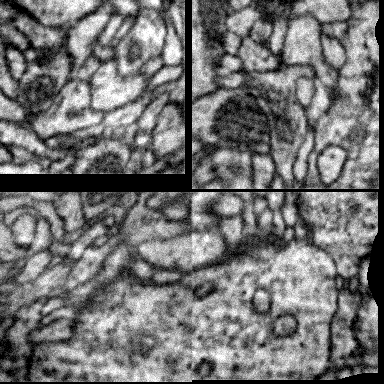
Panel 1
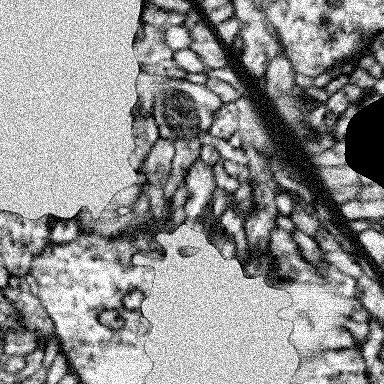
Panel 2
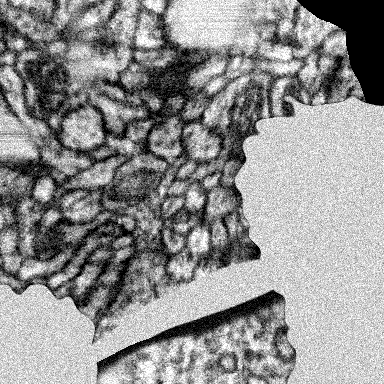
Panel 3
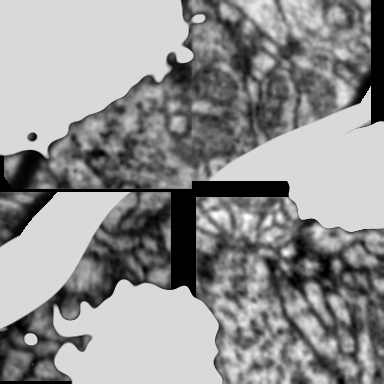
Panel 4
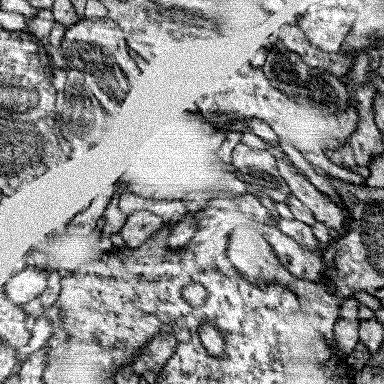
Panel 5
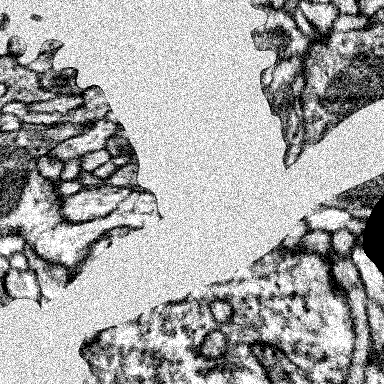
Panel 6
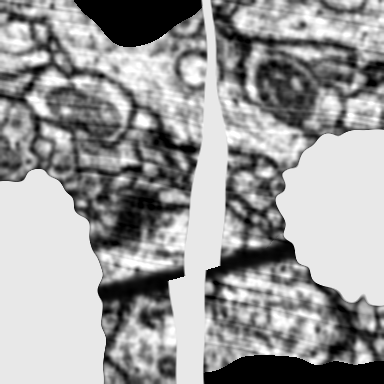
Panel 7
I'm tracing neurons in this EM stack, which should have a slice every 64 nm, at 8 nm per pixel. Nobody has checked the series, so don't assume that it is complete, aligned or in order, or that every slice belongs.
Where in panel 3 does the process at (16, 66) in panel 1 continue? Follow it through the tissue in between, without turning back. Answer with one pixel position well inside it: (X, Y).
(6, 58)

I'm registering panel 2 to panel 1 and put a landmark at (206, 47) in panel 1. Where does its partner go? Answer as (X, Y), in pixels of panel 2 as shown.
(205, 50)

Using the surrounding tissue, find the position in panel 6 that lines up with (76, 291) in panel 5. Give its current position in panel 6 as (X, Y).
(339, 304)

